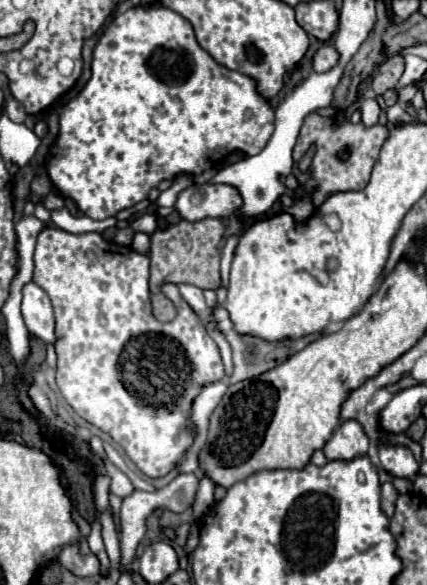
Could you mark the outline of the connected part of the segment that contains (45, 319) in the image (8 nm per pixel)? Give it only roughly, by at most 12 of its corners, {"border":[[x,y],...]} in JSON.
{"border":[[23,287],[23,319],[33,337],[55,345],[55,315],[47,293]]}

